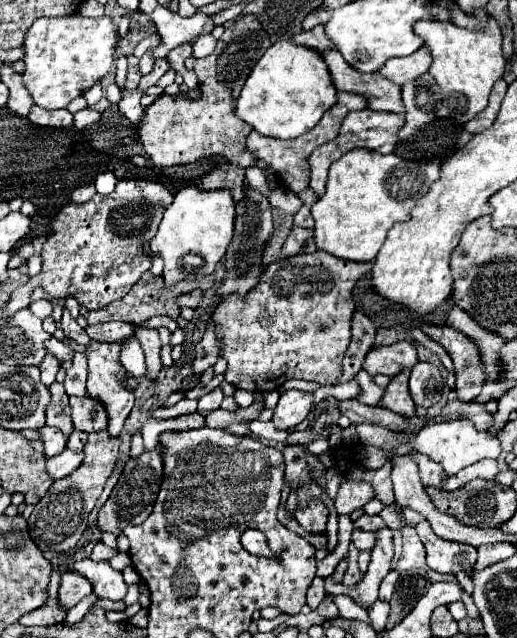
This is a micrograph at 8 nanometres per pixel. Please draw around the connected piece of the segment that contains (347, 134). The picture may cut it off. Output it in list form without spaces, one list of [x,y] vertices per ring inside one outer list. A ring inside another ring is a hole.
[[[371,108],[359,110],[359,112],[349,112],[341,124],[341,132],[335,140],[331,140],[329,144],[319,146],[317,150],[313,150],[313,154],[309,156],[309,166],[311,166],[311,188],[323,196],[325,194],[325,184],[327,184],[327,170],[329,166],[339,160],[343,154],[347,154],[349,150],[355,148],[367,148],[367,150],[377,150],[381,154],[391,154],[395,150],[397,144],[397,132],[403,128],[405,124],[405,114],[395,114],[395,112],[375,112]]]

